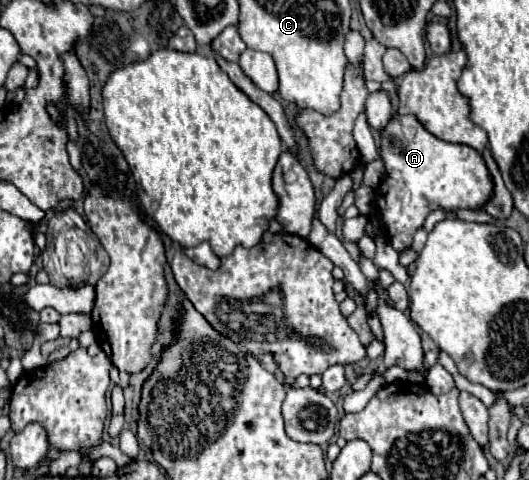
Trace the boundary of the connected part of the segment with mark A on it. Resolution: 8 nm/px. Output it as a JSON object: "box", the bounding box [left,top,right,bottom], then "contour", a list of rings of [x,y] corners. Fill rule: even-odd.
{"box":[376,113,490,253],"contour":[[[396,113],[388,121],[380,131],[380,157],[386,177],[376,187],[376,207],[386,235],[398,253],[410,249],[414,233],[424,225],[430,211],[444,209],[450,213],[456,209],[474,209],[490,193],[490,173],[486,173],[482,155],[468,145],[434,137],[414,115]]]}

